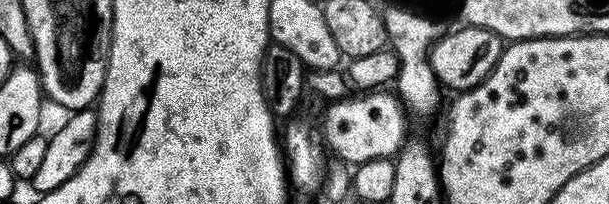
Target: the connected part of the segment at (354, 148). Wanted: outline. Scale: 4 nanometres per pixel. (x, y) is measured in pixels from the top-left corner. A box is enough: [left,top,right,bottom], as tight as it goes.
[325,90,406,165]

